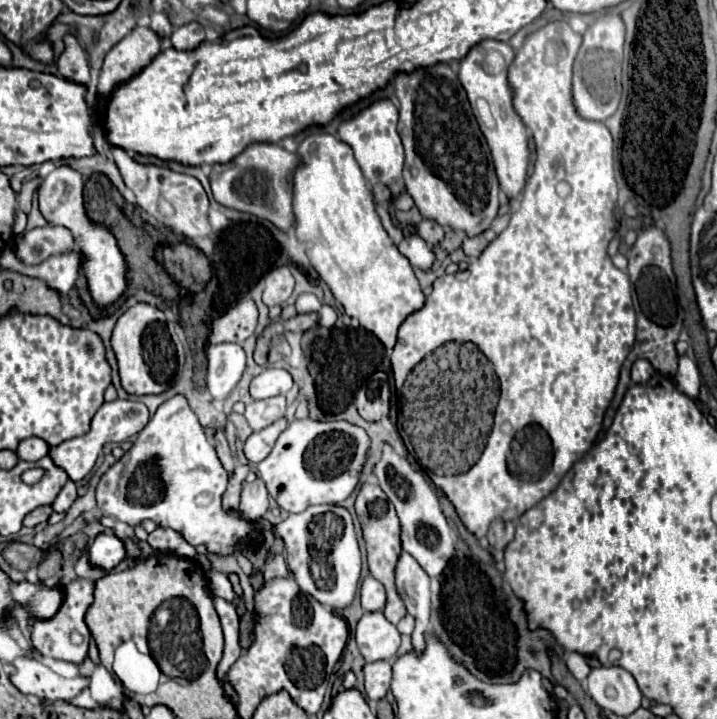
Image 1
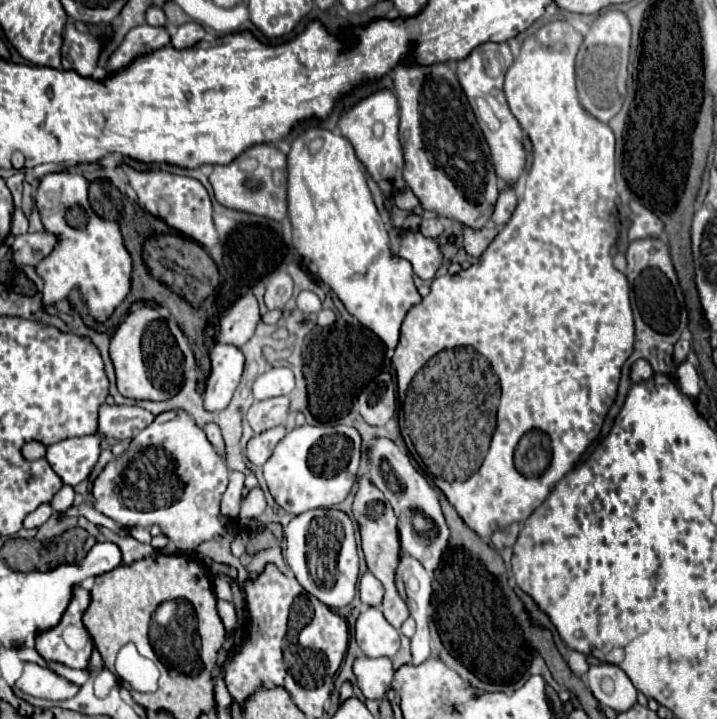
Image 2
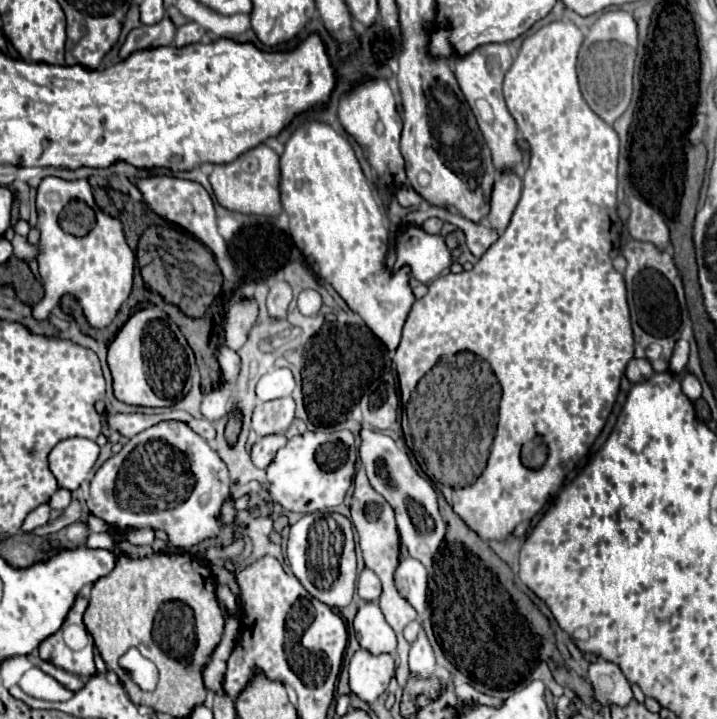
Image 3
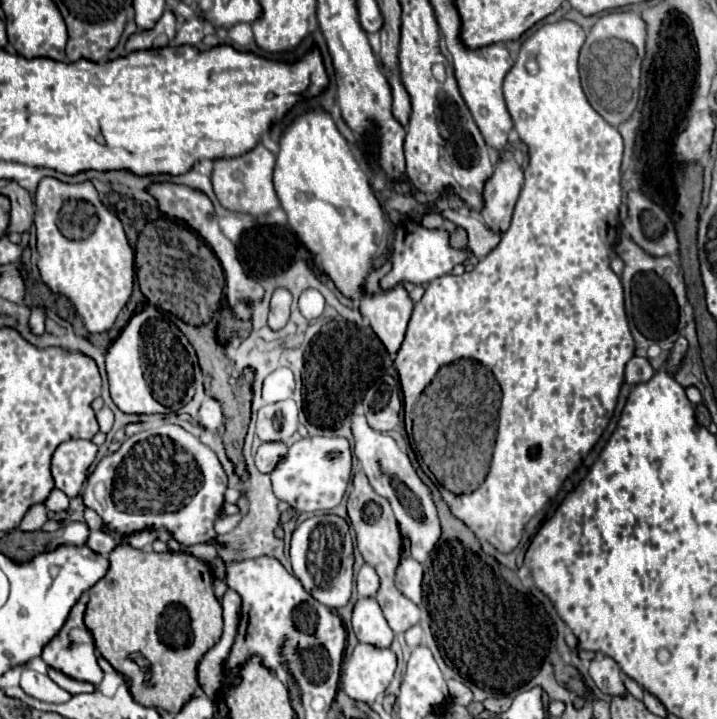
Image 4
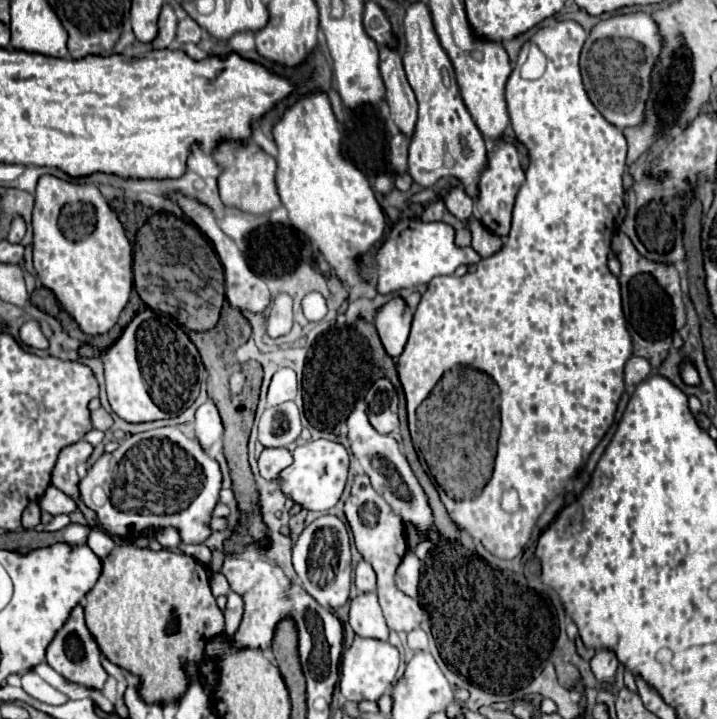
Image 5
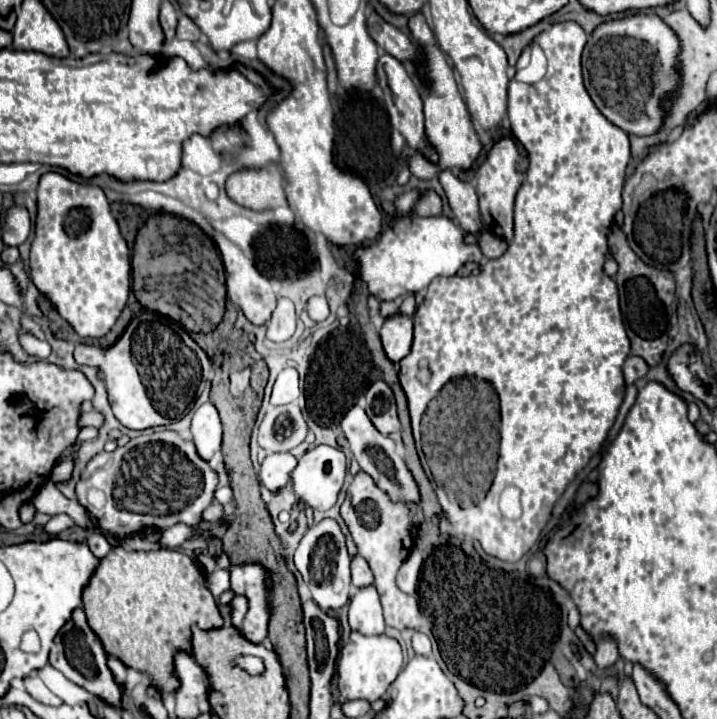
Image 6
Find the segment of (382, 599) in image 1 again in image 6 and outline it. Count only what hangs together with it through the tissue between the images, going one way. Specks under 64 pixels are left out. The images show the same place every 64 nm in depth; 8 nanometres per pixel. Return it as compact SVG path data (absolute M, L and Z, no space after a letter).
M360 554L352 556L352 564L350 564L350 568L352 568L352 584L354 584L356 588L362 588L362 586L368 586L368 584L374 582L372 570L370 570L368 562L366 562Z

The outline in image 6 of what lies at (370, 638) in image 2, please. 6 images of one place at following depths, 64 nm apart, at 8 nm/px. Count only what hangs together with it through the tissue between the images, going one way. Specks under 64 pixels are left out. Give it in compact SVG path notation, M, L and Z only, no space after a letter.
M364 586L356 590L356 594L350 598L348 620L350 620L350 628L360 634L374 636L384 632L380 596L374 586Z

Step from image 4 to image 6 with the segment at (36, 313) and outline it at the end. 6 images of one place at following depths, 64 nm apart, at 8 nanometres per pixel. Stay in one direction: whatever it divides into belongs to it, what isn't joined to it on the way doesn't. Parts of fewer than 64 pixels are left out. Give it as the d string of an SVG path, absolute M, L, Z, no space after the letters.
M20 336L22 348L36 360L46 360L51 353L51 347L45 341L36 340L32 336Z

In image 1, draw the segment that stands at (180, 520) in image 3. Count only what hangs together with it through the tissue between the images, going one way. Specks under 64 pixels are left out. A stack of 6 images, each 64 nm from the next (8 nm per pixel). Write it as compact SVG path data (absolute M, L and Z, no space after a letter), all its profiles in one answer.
M174 396L156 410L132 448L104 472L96 488L96 506L130 526L152 520L160 528L178 532L190 546L204 544L210 552L230 554L254 530L238 512L222 510L226 484L228 472L216 456L212 440L204 434L186 400Z

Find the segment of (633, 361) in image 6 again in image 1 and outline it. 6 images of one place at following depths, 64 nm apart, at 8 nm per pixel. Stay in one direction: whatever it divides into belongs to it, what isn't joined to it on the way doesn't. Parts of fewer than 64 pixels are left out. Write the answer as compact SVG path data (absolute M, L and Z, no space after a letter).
M636 360L632 364L632 380L638 384L644 384L654 374L654 368L648 360Z

